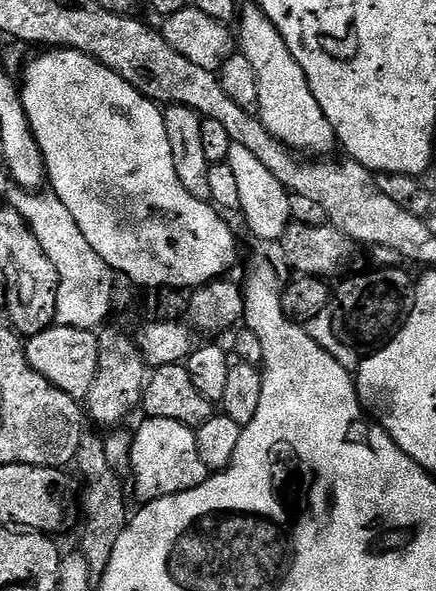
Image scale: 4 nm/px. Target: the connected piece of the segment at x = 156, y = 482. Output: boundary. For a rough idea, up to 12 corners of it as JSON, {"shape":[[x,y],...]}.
{"shape":[[142,420],[131,441],[140,500],[209,477],[190,427]]}

